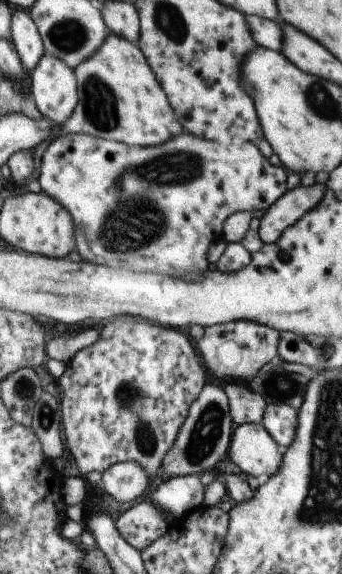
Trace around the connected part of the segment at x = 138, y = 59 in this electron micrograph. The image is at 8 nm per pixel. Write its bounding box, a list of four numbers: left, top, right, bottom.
[23,33,184,183]

